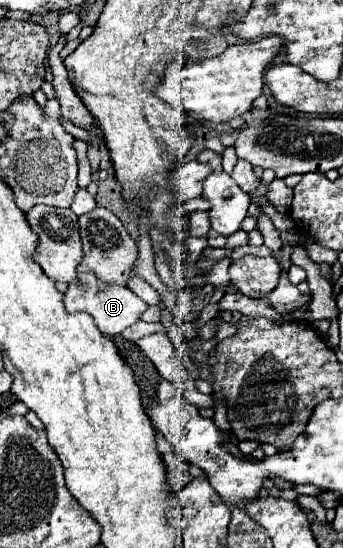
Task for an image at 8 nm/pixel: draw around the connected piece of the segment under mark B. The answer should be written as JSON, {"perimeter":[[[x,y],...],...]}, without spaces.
{"perimeter":[[[83,272],[83,274],[79,274],[79,278],[75,282],[69,284],[69,288],[65,292],[65,308],[67,308],[67,312],[91,314],[95,320],[95,326],[105,336],[115,336],[115,334],[121,334],[127,326],[135,324],[141,318],[141,314],[147,310],[147,304],[139,296],[135,296],[129,288],[103,282],[93,272]]]}

